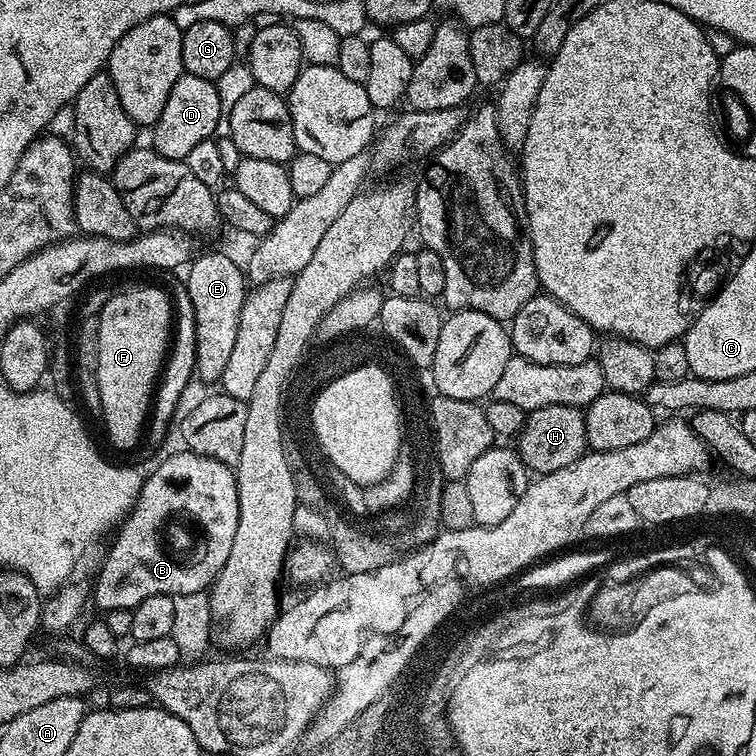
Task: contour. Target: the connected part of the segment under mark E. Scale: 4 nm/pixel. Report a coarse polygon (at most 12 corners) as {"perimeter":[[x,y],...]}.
{"perimeter":[[220,252],[187,269],[196,371],[219,381],[234,354],[246,272]]}

